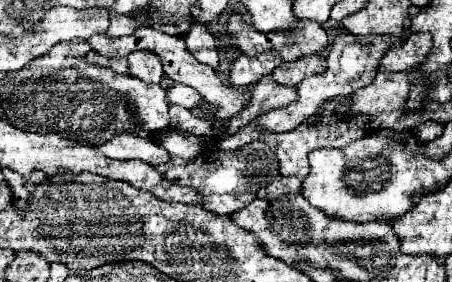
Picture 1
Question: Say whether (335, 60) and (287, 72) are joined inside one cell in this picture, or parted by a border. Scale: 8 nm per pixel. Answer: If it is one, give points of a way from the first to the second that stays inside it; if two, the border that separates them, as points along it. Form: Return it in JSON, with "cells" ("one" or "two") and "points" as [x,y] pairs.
{"cells":"two","points":[[296,88],[305,78],[313,74],[319,74],[320,71],[325,69],[324,55]]}

